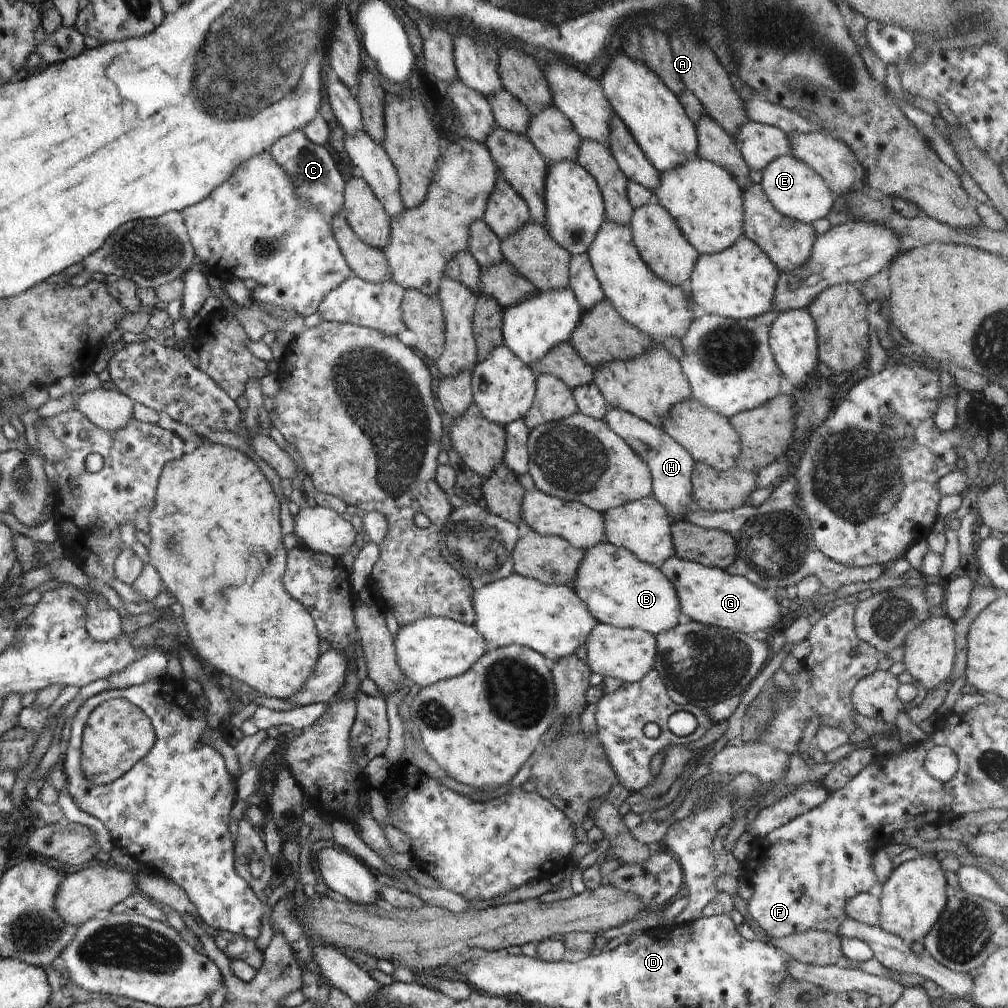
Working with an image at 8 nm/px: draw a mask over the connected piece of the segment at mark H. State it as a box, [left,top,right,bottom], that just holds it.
[604,408,695,520]

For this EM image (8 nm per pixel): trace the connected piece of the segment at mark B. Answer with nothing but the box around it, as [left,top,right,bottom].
[571,541,680,635]

